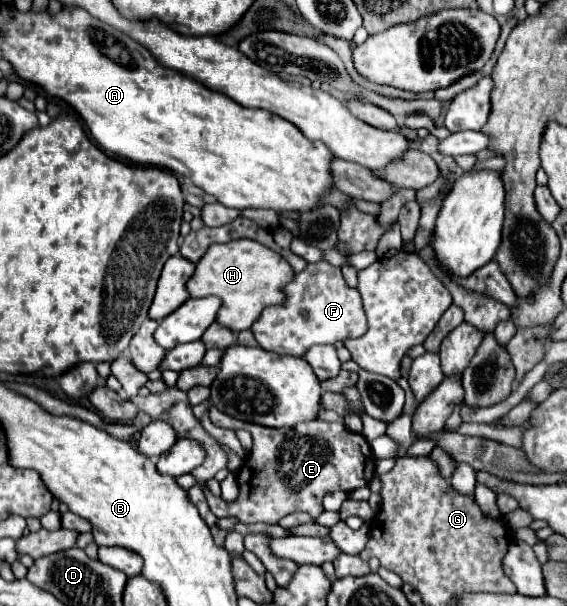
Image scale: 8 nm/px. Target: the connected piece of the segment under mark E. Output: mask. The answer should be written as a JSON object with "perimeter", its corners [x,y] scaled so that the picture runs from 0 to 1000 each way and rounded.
{"perimeter":[[[383,672],[369,675],[369,691],[386,705],[436,708],[446,718],[446,741],[418,787],[422,823],[400,830],[390,820],[376,820],[369,807],[358,807],[369,840],[383,853],[418,853],[432,866],[489,866],[496,853],[538,843],[552,860],[559,860],[570,847],[566,827],[580,810],[626,810],[651,800],[661,784],[661,757],[647,724],[608,708],[605,698],[573,698],[556,691],[524,705],[478,708],[404,688]]]}

